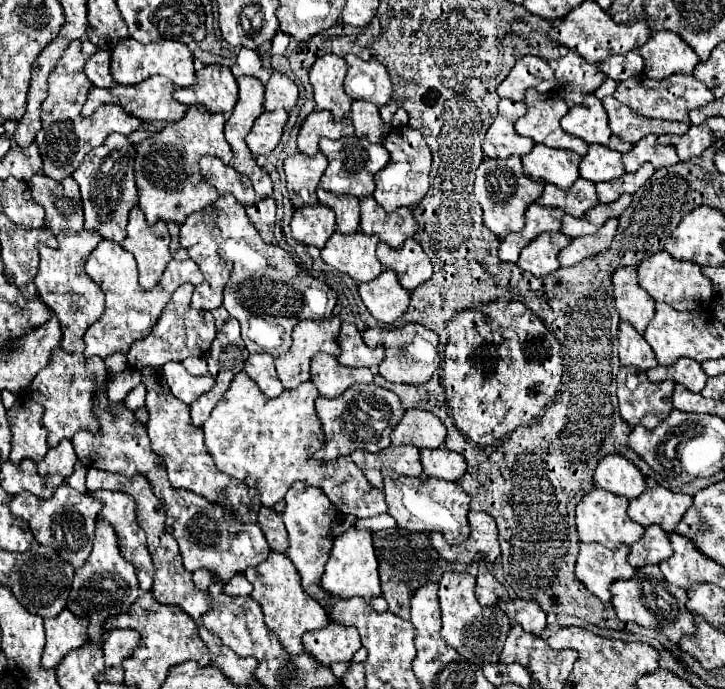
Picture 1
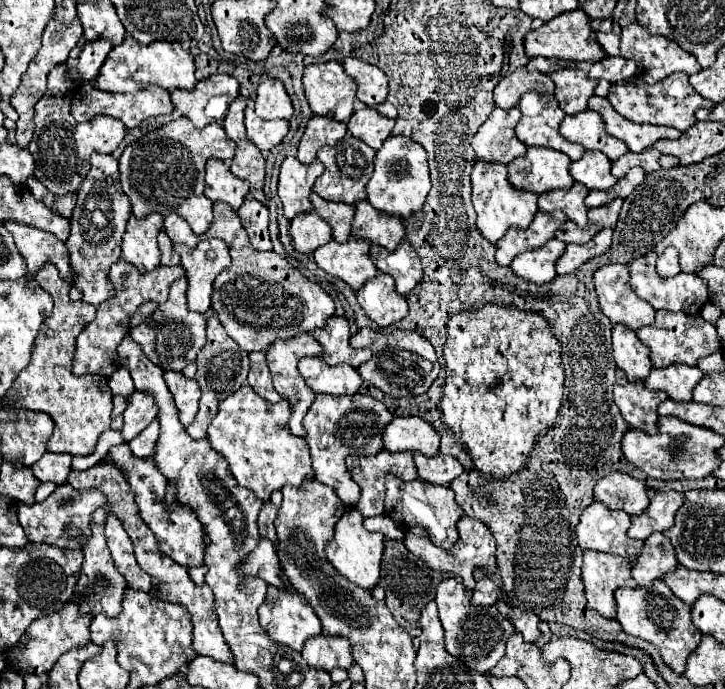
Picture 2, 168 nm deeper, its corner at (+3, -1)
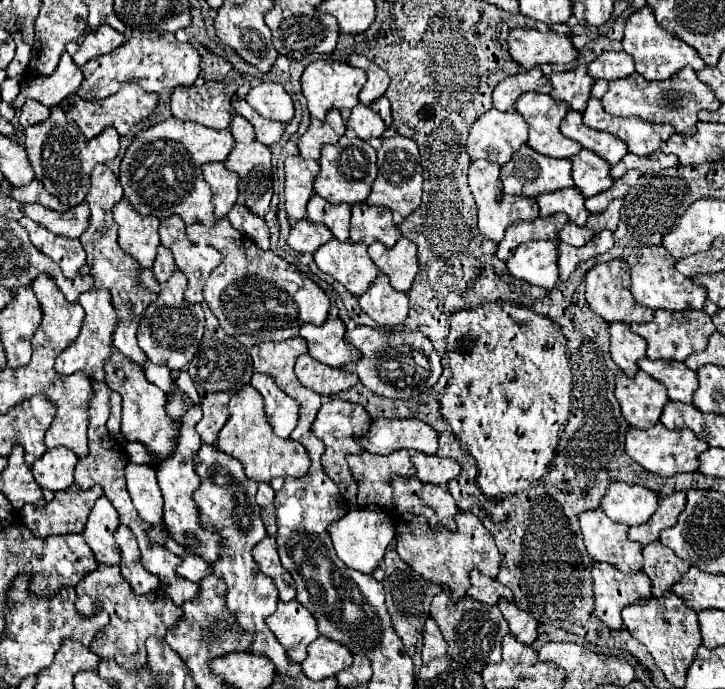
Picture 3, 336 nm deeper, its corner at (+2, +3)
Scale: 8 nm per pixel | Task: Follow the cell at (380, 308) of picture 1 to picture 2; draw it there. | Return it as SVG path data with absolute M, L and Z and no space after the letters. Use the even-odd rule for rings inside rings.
M378 273L374 279L364 283L364 287L356 291L356 299L378 327L388 327L408 315L406 297L396 293L394 279L386 273Z

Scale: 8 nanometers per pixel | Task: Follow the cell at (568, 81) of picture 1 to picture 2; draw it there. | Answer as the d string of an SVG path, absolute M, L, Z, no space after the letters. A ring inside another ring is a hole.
M564 67L554 73L550 73L550 79L556 85L554 97L558 105L574 115L588 107L588 99L594 95L594 89L598 83L594 83L586 71L578 67Z

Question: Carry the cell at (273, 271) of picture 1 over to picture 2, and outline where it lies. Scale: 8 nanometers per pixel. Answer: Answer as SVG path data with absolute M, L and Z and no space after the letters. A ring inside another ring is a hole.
M214 203L214 219L210 229L202 235L188 231L188 223L180 215L166 215L164 229L172 243L196 243L208 237L220 237L228 243L232 265L214 281L212 307L226 333L238 341L244 351L266 351L276 339L288 339L302 331L324 327L328 317L334 315L334 301L318 283L306 279L274 251L258 251L250 245L238 213L232 207L226 207L226 203Z

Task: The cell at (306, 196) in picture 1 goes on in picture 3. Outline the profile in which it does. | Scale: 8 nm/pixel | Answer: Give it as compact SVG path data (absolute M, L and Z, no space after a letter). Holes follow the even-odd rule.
M293 155L285 161L285 207L291 219L301 221L307 213L307 201L313 193L313 179L319 173L317 161Z

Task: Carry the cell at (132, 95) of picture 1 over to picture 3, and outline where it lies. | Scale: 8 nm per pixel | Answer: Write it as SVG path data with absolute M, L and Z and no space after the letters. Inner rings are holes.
M131 83L131 85L125 85L121 91L117 91L115 95L111 95L107 99L101 99L101 101L85 101L85 99L81 99L77 95L69 95L67 99L61 101L61 107L63 107L67 119L73 121L73 123L77 123L79 129L81 129L81 133L87 139L93 139L105 127L113 127L113 129L117 129L119 135L125 135L135 123L139 123L141 119L149 117L155 111L157 99L159 97L155 93L143 93L143 89L139 85Z

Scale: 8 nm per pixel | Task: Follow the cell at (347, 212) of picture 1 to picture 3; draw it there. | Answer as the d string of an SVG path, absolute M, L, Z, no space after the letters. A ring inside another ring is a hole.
M313 195L307 203L307 219L311 223L325 225L339 241L349 239L349 219L351 219L351 205L333 205L319 195Z

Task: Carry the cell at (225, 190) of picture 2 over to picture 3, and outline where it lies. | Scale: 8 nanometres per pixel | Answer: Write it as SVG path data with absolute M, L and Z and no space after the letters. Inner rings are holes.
M205 163L203 177L211 185L215 219L225 217L237 201L237 175L231 173L223 163Z

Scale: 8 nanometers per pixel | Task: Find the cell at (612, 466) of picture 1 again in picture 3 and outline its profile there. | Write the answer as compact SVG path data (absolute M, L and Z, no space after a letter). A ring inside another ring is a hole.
M611 483L601 501L601 509L617 523L643 525L657 511L657 501L659 497L641 485Z

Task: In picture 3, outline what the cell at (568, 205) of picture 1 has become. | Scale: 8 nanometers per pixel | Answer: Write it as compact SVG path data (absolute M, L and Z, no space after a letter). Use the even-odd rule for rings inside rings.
M559 189L553 193L543 193L537 197L539 209L541 209L541 217L549 217L555 213L565 213L569 217L571 223L575 225L585 225L589 211L585 209L585 197L575 189Z

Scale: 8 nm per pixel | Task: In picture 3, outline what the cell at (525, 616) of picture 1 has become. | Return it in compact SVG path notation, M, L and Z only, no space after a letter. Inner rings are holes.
M499 599L497 607L501 609L505 621L509 623L511 633L513 633L521 643L531 645L531 643L537 639L537 621L535 621L529 613L521 611L521 609L515 607L513 603L509 603L507 599Z

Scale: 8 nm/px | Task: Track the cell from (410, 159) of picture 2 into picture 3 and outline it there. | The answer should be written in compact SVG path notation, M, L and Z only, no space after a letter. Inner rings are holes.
M389 137L383 139L381 149L377 151L377 179L373 183L373 191L367 197L367 205L385 207L403 219L409 217L421 203L423 193L423 169L419 163L419 149L413 139L407 137Z

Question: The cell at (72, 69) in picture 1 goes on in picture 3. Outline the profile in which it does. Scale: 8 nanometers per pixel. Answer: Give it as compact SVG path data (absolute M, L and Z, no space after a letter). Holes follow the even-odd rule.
M61 107L51 109L51 117L39 125L31 125L25 129L25 149L29 153L31 167L35 171L35 179L43 183L43 187L55 195L63 205L75 207L85 201L89 191L89 177L97 163L107 163L119 153L119 135L113 127L107 127L99 137L85 139L75 123L65 119Z

